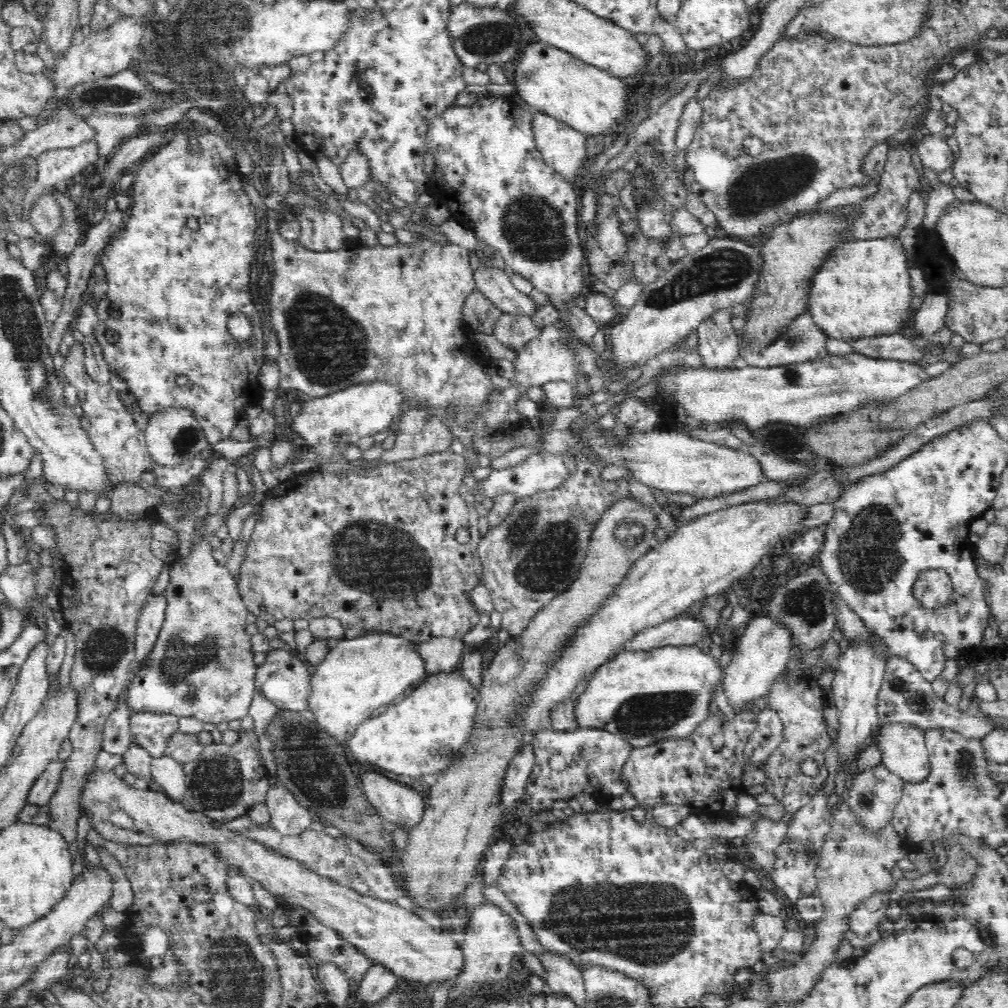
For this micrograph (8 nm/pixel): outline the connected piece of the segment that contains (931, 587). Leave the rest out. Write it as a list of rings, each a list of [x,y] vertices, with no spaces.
[[[930,570],[918,577],[913,593],[926,608],[935,609],[947,603],[951,595],[951,581],[945,570]]]

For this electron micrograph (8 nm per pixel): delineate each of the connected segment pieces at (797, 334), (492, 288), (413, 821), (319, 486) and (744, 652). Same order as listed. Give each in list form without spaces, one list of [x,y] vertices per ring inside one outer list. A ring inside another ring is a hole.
[[[746,301],[741,307],[730,312],[730,324],[734,329],[734,334],[739,338],[741,345],[739,354],[746,366],[760,368],[788,366],[788,364],[820,360],[829,355],[826,346],[829,336],[816,324],[808,308],[802,314],[795,316],[774,340],[765,345],[750,343],[748,336],[746,336],[746,324],[749,323],[750,308],[752,308],[752,303]]]
[[[480,265],[474,270],[473,277],[475,290],[484,294],[503,313],[530,317],[538,312],[538,302],[514,287],[507,269]]]
[[[364,774],[362,790],[375,811],[399,828],[410,830],[424,820],[425,793],[410,786],[406,780],[381,774]]]
[[[450,450],[434,452],[414,460],[378,464],[375,468],[366,466],[350,466],[346,472],[310,471],[292,475],[287,481],[280,482],[276,488],[269,489],[261,501],[261,512],[252,537],[246,542],[246,554],[240,568],[240,578],[236,580],[239,593],[244,599],[247,610],[258,619],[268,621],[268,624],[288,618],[290,620],[312,620],[312,618],[335,618],[346,629],[365,628],[371,631],[384,632],[399,636],[412,642],[425,642],[433,637],[453,637],[462,640],[466,632],[470,632],[479,623],[479,615],[475,605],[470,602],[469,592],[480,583],[483,567],[477,555],[480,530],[479,514],[468,508],[458,488],[463,485],[465,457],[454,454]],[[460,528],[468,528],[470,540],[460,544],[456,534]]]
[[[767,616],[753,617],[747,622],[740,640],[734,641],[733,657],[724,670],[721,682],[728,698],[728,706],[735,714],[744,712],[757,698],[768,697],[775,680],[787,670],[790,641],[791,634],[787,626],[774,622]]]

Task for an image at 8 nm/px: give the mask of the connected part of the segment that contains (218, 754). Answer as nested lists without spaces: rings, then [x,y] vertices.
[[[256,729],[242,730],[238,740],[231,745],[226,743],[212,743],[204,745],[198,755],[198,766],[189,779],[189,790],[192,792],[192,802],[200,812],[216,822],[225,823],[248,815],[249,810],[265,802],[270,790],[268,769],[264,766],[260,755],[258,732]]]

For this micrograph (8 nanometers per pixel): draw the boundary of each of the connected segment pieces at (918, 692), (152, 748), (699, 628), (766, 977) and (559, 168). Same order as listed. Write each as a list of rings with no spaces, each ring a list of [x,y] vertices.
[[[893,655],[885,662],[884,678],[882,679],[876,703],[877,715],[881,724],[890,723],[910,723],[920,729],[942,728],[954,729],[964,733],[968,737],[984,738],[992,730],[1000,727],[996,720],[988,716],[974,716],[961,711],[958,706],[945,702],[940,696],[936,696],[932,691],[932,684],[924,679],[914,664]]]
[[[134,712],[130,720],[131,741],[146,748],[150,752],[150,755],[152,755],[152,758],[161,757],[164,754],[167,740],[171,734],[177,732],[178,725],[178,717],[172,713]]]
[[[682,616],[682,617],[676,617],[672,620],[669,620],[668,622],[659,624],[658,626],[653,626],[652,628],[646,628],[645,631],[640,632],[640,634],[637,634],[636,638],[633,638],[630,640],[627,644],[624,644],[624,650],[650,650],[651,648],[658,648],[661,646],[680,646],[680,645],[694,645],[696,642],[700,642],[700,640],[704,640],[706,636],[712,636],[710,635],[710,630],[708,630],[708,626],[704,623],[703,619],[696,619],[696,617],[690,617],[690,616]]]
[[[840,802],[832,811],[830,832],[826,835],[823,848],[818,856],[816,863],[816,881],[818,887],[818,898],[822,901],[824,913],[820,920],[814,923],[815,938],[812,946],[802,953],[800,960],[790,962],[778,966],[776,969],[766,969],[761,973],[749,969],[750,980],[748,982],[748,990],[742,994],[742,1000],[756,1000],[760,1003],[782,1004],[782,1003],[802,1003],[810,996],[810,992],[816,988],[816,984],[820,982],[822,974],[826,972],[826,968],[831,963],[838,960],[838,946],[844,941],[844,934],[850,931],[850,914],[855,914],[858,906],[864,899],[869,898],[875,893],[897,892],[896,880],[892,876],[892,868],[901,858],[908,856],[909,850],[895,831],[892,824],[888,824],[888,828],[882,828],[878,835],[870,835],[865,832],[861,826],[857,825],[855,816],[850,812],[846,802]]]
[[[547,114],[534,116],[536,148],[568,184],[575,184],[588,161],[586,136]]]

